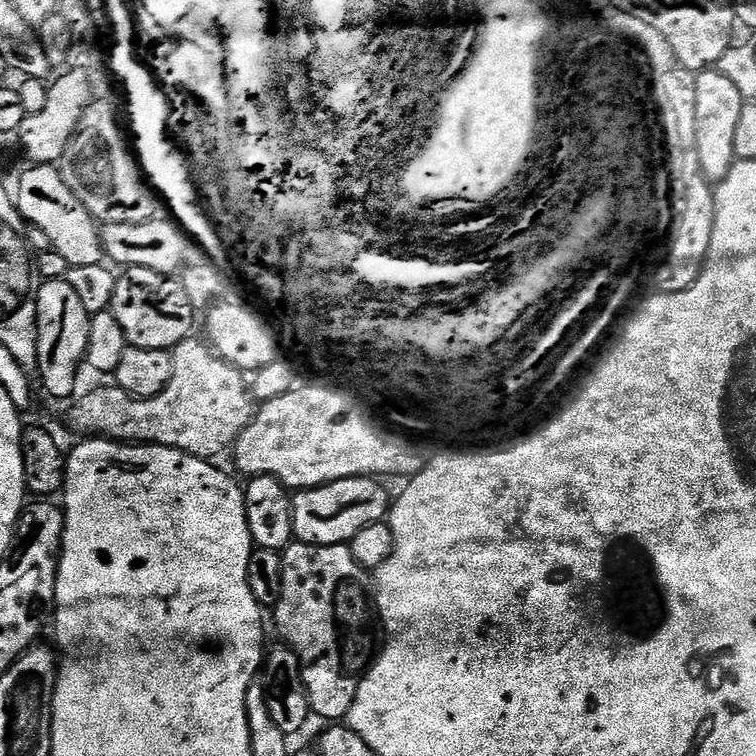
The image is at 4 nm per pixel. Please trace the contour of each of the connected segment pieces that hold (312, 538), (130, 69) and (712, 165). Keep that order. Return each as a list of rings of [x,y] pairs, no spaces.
[[[355,476],[335,480],[317,488],[305,488],[292,496],[292,530],[297,541],[305,544],[348,544],[362,530],[371,524],[381,523],[390,512],[390,496],[381,481],[367,476]]]
[[[118,46],[112,48],[112,68],[118,79],[124,83],[124,92],[128,95],[128,116],[132,119],[132,132],[136,135],[134,152],[138,163],[146,177],[147,183],[162,197],[163,203],[170,209],[171,215],[186,216],[190,212],[188,202],[184,200],[184,192],[192,190],[184,184],[184,164],[180,164],[180,156],[176,152],[168,152],[168,144],[164,144],[164,100],[160,100],[160,92],[146,82],[144,72],[132,64],[128,52]]]
[[[705,70],[695,77],[696,85],[690,89],[692,107],[692,135],[698,146],[698,162],[702,162],[704,177],[709,182],[719,182],[730,174],[732,165],[736,163],[734,150],[734,133],[738,131],[738,118],[742,115],[742,106],[746,97],[738,90],[738,86],[730,79],[727,72]]]

